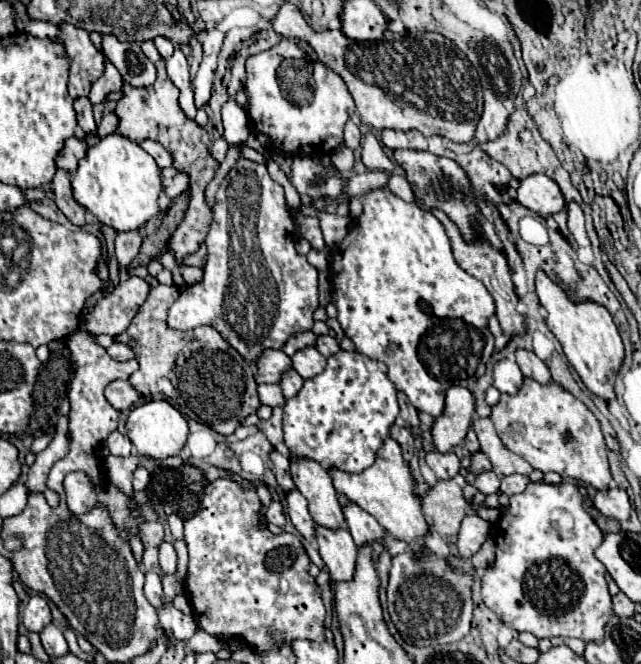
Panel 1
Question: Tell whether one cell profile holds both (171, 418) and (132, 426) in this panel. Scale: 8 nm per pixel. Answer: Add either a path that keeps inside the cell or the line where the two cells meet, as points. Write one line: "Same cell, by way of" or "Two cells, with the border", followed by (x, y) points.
Same cell, by way of (152, 423)

